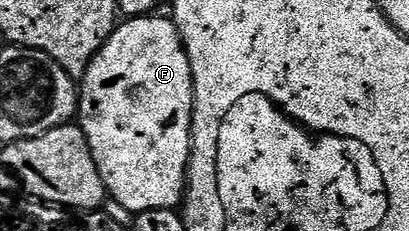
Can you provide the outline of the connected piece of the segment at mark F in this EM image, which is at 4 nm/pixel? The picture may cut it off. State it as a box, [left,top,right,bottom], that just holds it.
[78,16,194,215]

